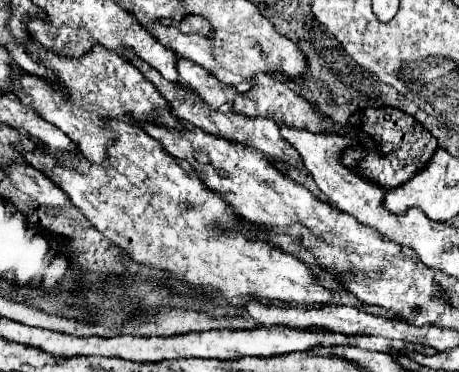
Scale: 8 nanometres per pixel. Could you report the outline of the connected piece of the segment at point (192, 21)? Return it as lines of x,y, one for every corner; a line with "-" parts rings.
185,16
181,22
161,22
163,26
173,26
181,32
193,32
193,34
213,34
213,26
209,26
209,22
205,22
205,18
197,18
197,16

